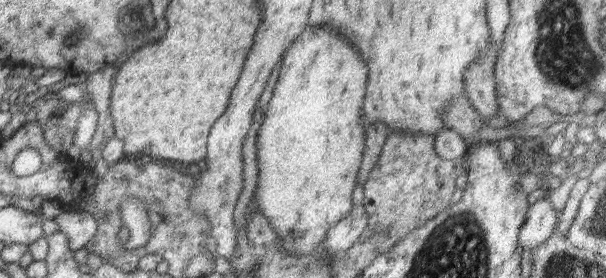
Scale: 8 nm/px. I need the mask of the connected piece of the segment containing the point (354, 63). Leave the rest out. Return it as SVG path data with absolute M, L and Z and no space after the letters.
M306 26L283 55L278 82L256 138L259 175L255 200L258 210L284 244L286 253L310 254L320 246L330 228L347 218L354 208L352 192L365 148L364 126L360 124L366 80L366 64L360 60L356 48L348 46L346 40L328 28Z

